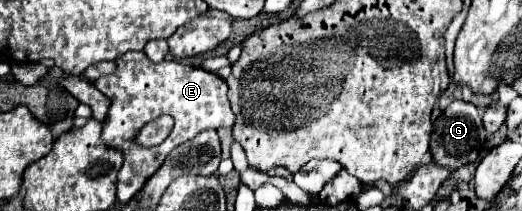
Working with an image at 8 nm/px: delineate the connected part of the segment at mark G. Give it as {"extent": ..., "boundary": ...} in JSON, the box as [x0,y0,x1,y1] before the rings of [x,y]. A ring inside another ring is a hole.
{"extent":[431,100,485,170],"boundary":[[[453,100],[443,116],[437,118],[431,134],[431,156],[441,166],[449,166],[453,170],[471,164],[477,160],[481,148],[485,144],[485,130],[479,116],[479,110],[473,104],[467,104],[463,100]]]}

